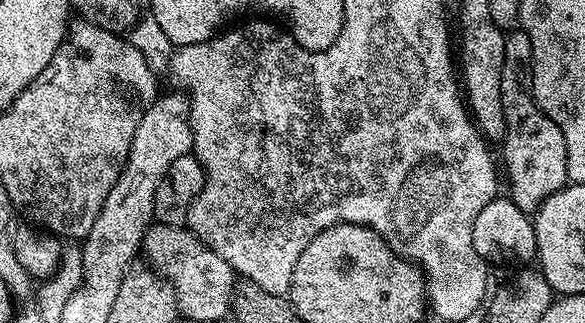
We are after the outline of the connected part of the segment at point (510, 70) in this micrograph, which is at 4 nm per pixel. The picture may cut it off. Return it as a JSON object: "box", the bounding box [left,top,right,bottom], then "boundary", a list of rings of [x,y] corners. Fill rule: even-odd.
{"box":[500,29,568,211],"boundary":[[[521,29],[509,32],[504,41],[504,69],[500,69],[500,97],[504,101],[504,117],[506,118],[506,137],[501,140],[502,159],[506,162],[504,173],[510,177],[510,198],[522,211],[537,211],[552,193],[568,183],[568,149],[564,145],[564,133],[560,133],[560,125],[538,108],[534,102],[534,58],[532,57],[532,41],[528,41],[528,33]]]}

